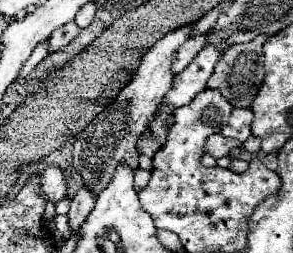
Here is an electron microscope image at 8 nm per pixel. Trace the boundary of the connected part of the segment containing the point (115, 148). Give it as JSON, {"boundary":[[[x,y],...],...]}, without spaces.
{"boundary":[[[181,27],[177,31],[167,33],[163,39],[159,39],[151,51],[141,59],[139,71],[135,71],[129,87],[123,87],[123,91],[115,97],[113,103],[109,103],[79,135],[73,139],[73,169],[83,177],[83,185],[99,195],[99,191],[109,185],[109,181],[115,175],[115,169],[119,163],[127,163],[131,169],[139,167],[139,153],[135,149],[137,137],[147,129],[149,119],[155,115],[159,103],[163,101],[165,93],[169,91],[173,83],[173,75],[169,71],[173,55],[181,43],[189,39],[191,27]]]}

